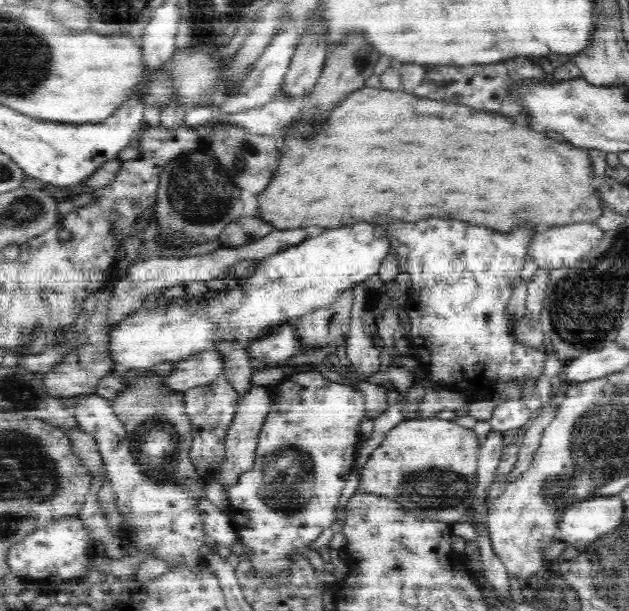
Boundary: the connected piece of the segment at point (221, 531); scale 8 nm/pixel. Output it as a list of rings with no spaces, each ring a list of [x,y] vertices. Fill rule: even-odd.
[[[203,492],[196,506],[202,512],[204,531],[218,546],[231,548],[239,539],[228,513],[221,511]]]

